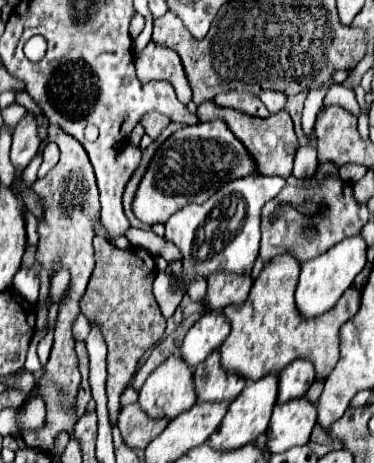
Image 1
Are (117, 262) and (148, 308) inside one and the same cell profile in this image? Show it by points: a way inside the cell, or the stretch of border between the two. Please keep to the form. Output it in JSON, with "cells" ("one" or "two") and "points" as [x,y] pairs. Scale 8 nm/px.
{"cells":"one","points":[[131,287]]}

